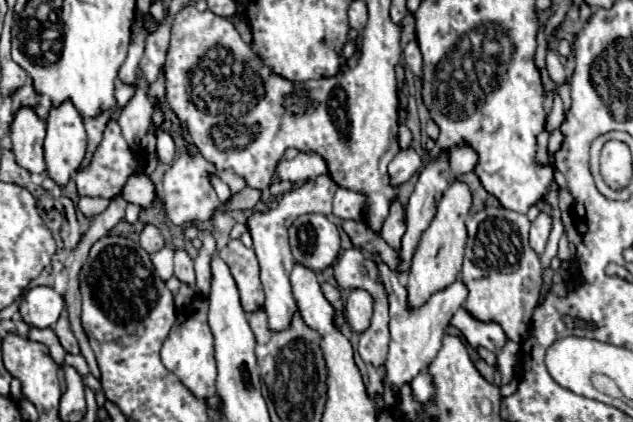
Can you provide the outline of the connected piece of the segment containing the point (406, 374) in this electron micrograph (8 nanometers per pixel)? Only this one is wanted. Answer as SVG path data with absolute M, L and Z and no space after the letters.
M372 256L372 258L380 272L380 280L384 284L388 304L390 304L390 322L388 322L390 352L388 352L388 360L386 360L386 380L388 380L390 388L396 392L402 384L408 384L420 372L420 368L426 368L428 364L432 364L432 360L436 358L436 354L442 346L444 328L448 326L452 314L464 304L468 290L464 290L464 284L460 280L456 280L452 286L444 288L442 292L436 292L422 308L412 310L406 302L406 288L398 282L398 276L388 268L386 262L382 262L376 256Z

